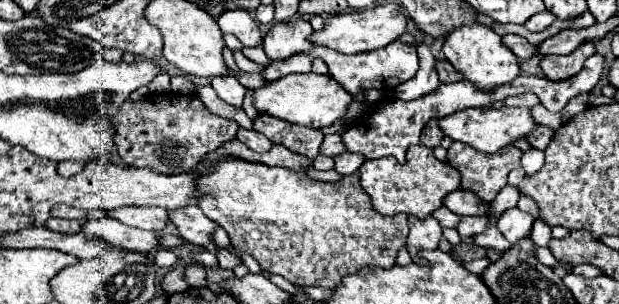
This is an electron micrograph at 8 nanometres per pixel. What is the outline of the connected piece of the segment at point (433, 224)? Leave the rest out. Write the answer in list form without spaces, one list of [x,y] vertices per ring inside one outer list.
[[[409,217],[409,237],[407,237],[407,249],[415,263],[423,265],[423,259],[419,257],[419,251],[423,249],[437,249],[441,241],[441,225],[435,217]]]

